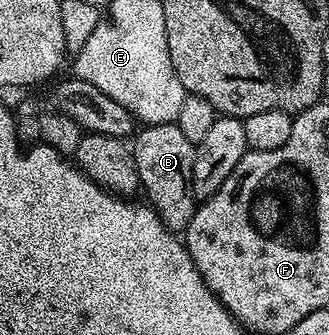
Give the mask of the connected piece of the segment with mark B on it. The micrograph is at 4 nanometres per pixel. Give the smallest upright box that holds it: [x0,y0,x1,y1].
[133,122,197,229]

